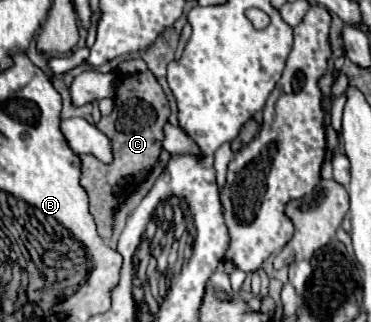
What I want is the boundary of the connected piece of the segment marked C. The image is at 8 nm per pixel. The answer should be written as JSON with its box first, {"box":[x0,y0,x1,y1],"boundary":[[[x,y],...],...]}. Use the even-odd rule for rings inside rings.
{"box":[81,69,169,239],"boundary":[[[147,69],[143,73],[117,75],[115,79],[115,107],[111,115],[101,117],[95,125],[111,141],[113,163],[105,165],[93,155],[81,155],[81,187],[89,197],[89,211],[97,221],[97,233],[101,239],[111,239],[111,211],[119,205],[125,195],[151,171],[161,151],[163,125],[169,117],[169,105],[155,75]]]}

